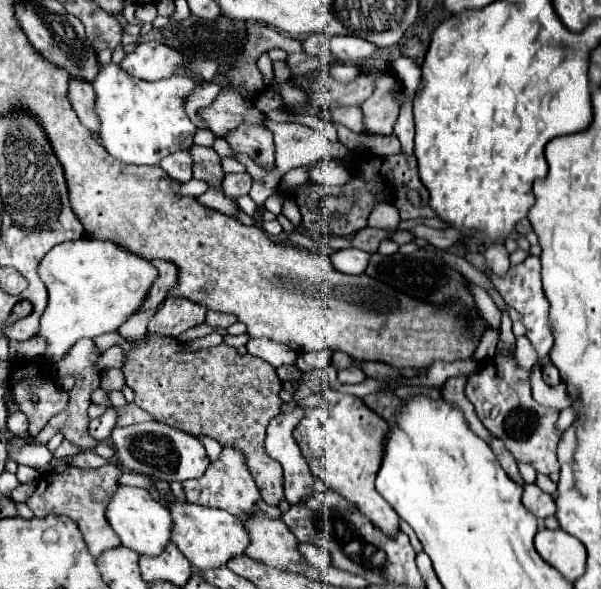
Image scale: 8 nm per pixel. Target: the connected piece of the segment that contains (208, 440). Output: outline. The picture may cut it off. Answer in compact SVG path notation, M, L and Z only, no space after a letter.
M198 437L198 439L204 445L204 449L208 451L208 457L214 461L218 457L218 453L222 451L222 445L216 439L212 439L212 437Z

